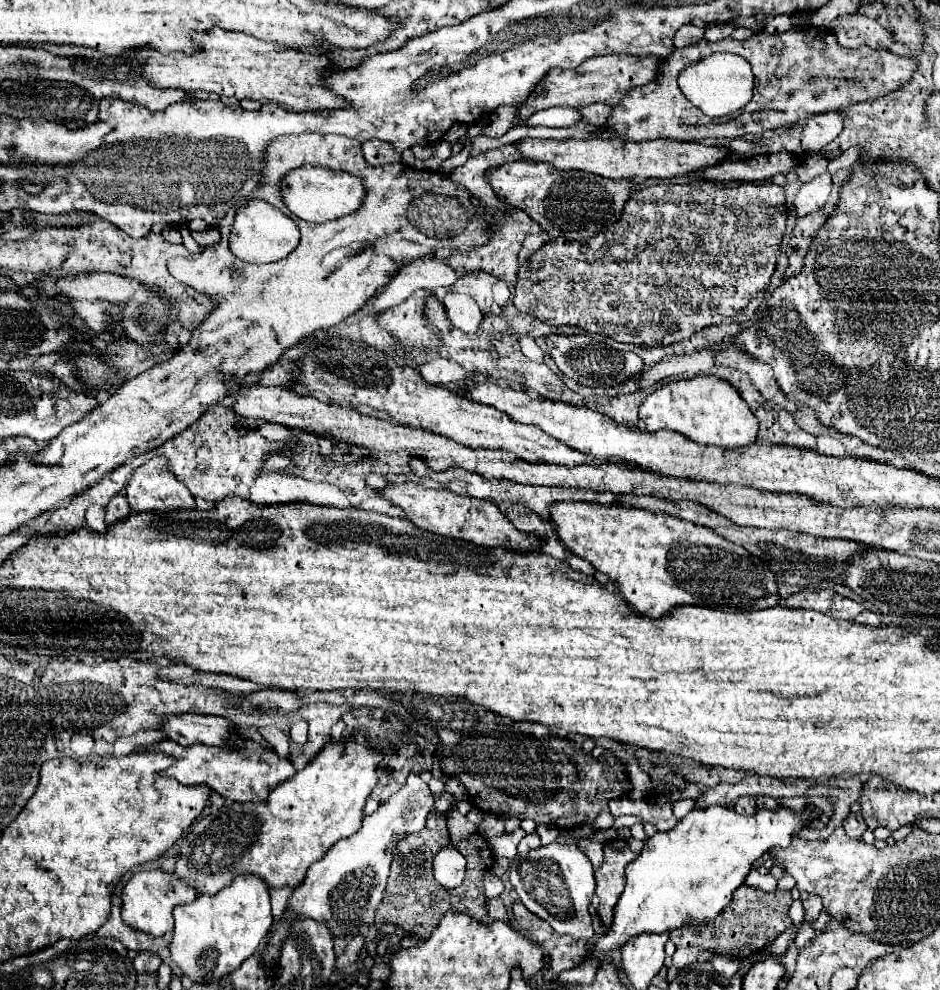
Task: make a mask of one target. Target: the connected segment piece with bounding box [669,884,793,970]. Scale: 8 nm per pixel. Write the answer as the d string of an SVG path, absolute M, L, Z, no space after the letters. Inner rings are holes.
M747 884L739 886L733 892L731 904L727 904L727 908L723 908L723 912L715 920L711 920L711 924L707 924L707 928L683 928L669 934L669 938L677 946L673 954L673 966L681 970L697 962L697 958L703 952L725 954L731 958L747 958L767 948L779 934L783 934L791 926L791 918L789 918L791 902L793 902L791 892L781 892L781 890L763 892Z

